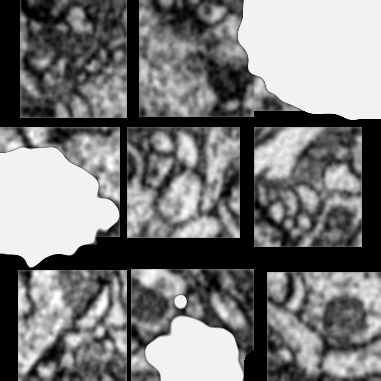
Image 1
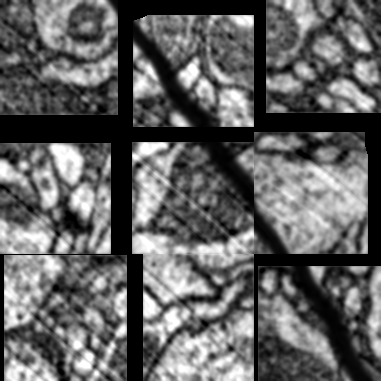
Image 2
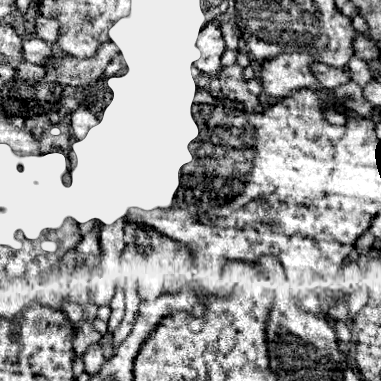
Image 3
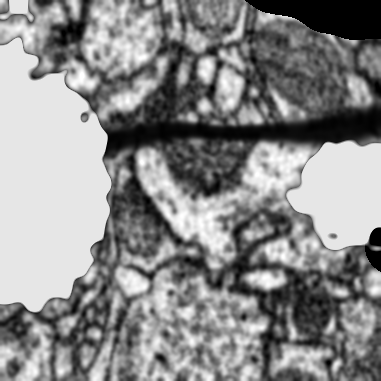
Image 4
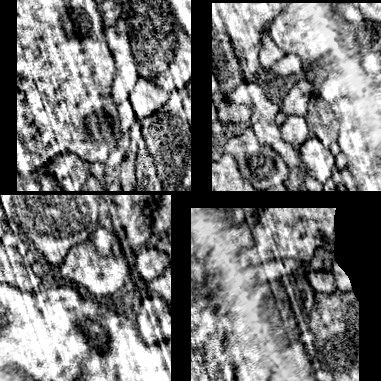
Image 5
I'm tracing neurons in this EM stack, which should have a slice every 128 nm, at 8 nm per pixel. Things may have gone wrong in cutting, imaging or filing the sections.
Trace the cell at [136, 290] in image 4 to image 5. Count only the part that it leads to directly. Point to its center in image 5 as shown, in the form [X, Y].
[145, 99]

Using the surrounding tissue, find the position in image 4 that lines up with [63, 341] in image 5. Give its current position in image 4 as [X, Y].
[286, 152]

